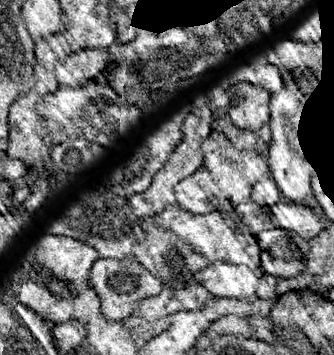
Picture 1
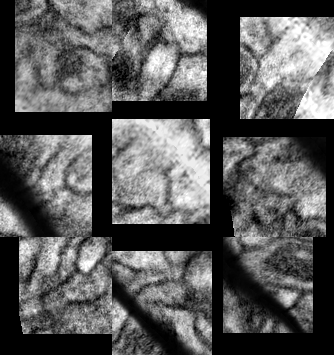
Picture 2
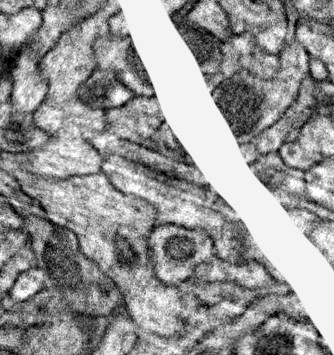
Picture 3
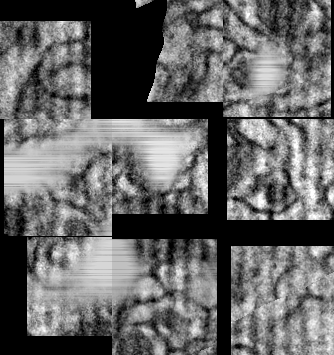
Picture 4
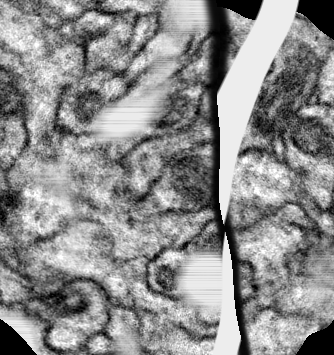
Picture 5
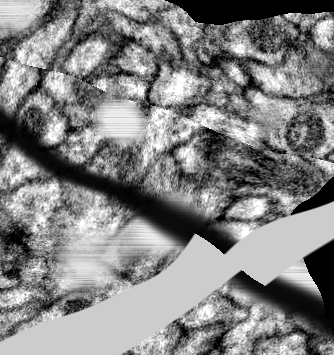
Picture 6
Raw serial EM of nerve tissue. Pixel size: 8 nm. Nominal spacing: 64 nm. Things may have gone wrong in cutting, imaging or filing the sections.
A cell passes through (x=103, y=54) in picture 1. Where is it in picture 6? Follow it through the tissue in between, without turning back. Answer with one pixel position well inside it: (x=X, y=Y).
(x=87, y=54)

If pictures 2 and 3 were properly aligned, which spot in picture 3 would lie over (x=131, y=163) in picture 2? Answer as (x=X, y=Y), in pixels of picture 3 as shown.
(x=320, y=181)

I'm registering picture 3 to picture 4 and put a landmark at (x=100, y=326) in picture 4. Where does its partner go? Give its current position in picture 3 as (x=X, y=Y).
(x=228, y=87)

